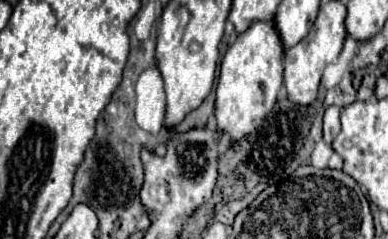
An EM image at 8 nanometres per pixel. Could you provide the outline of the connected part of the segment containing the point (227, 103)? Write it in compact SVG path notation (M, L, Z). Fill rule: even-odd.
M275 18L257 20L229 44L217 82L217 128L239 140L263 124L263 118L273 110L277 94L283 86L283 42L275 28Z

